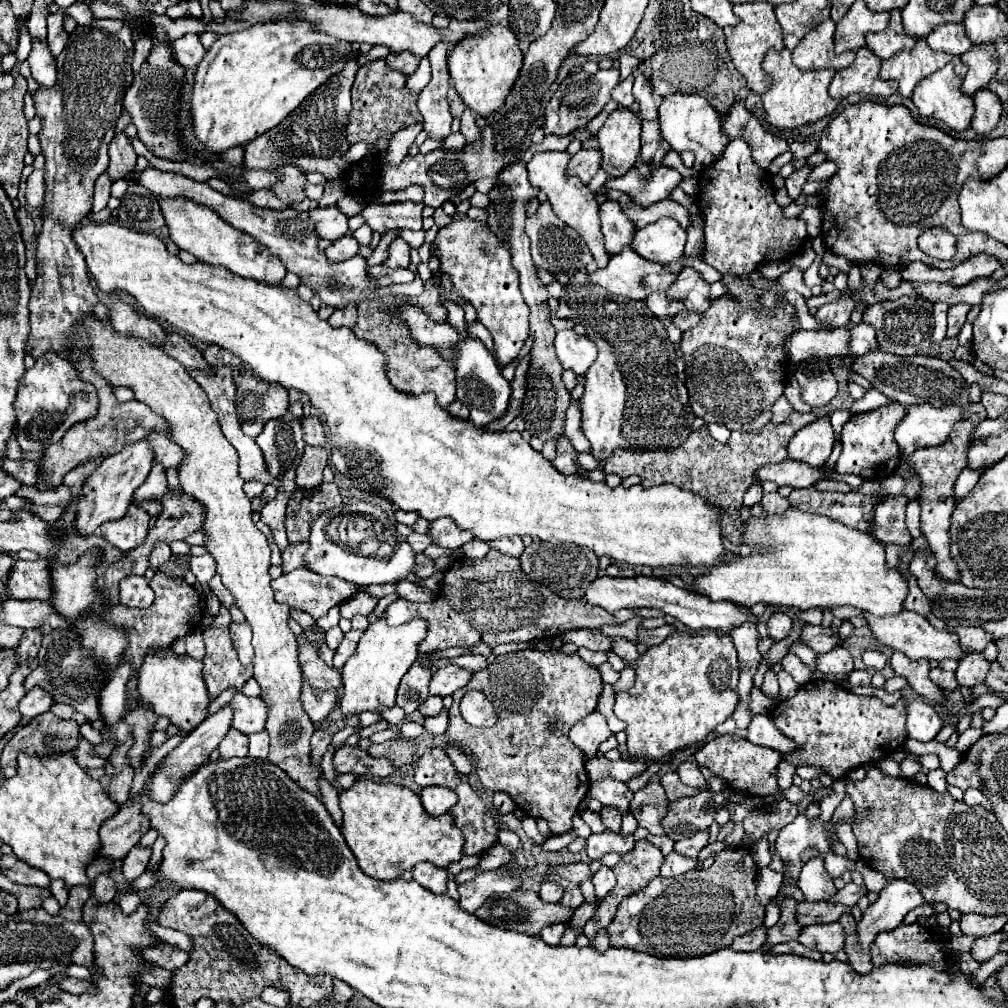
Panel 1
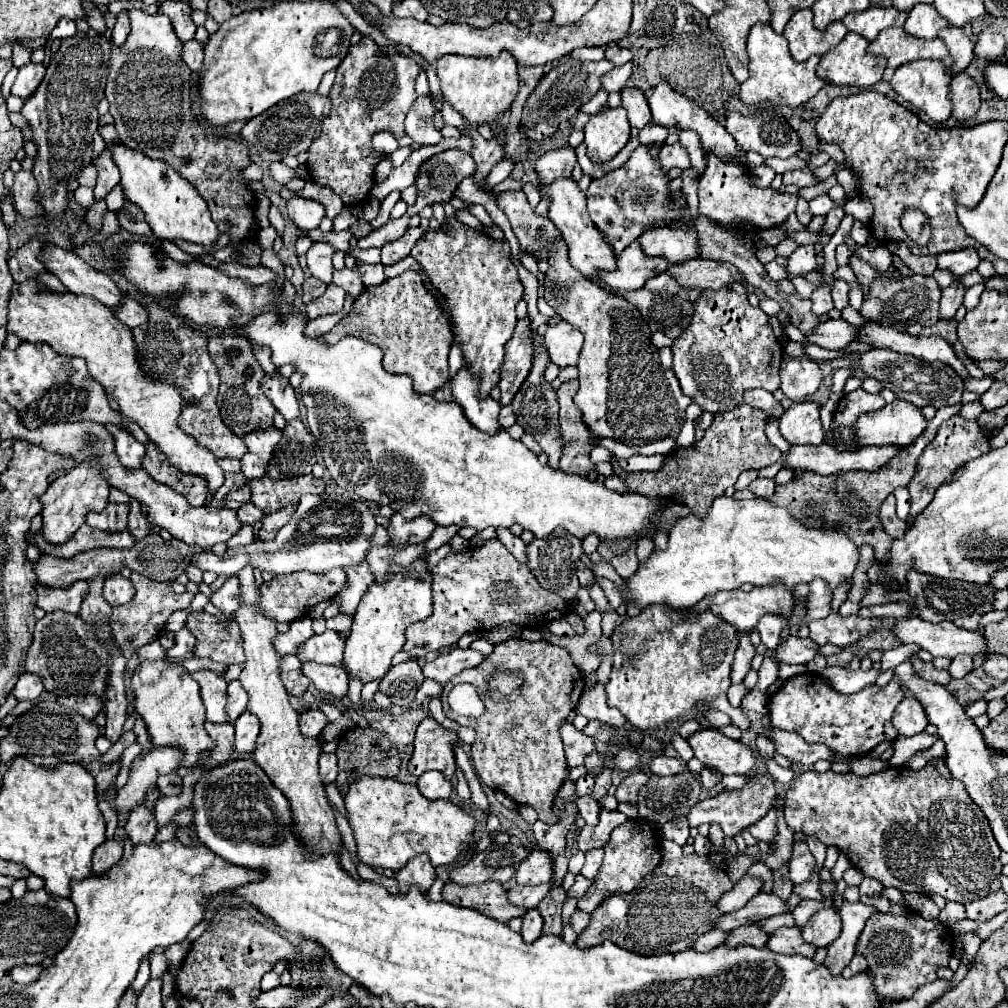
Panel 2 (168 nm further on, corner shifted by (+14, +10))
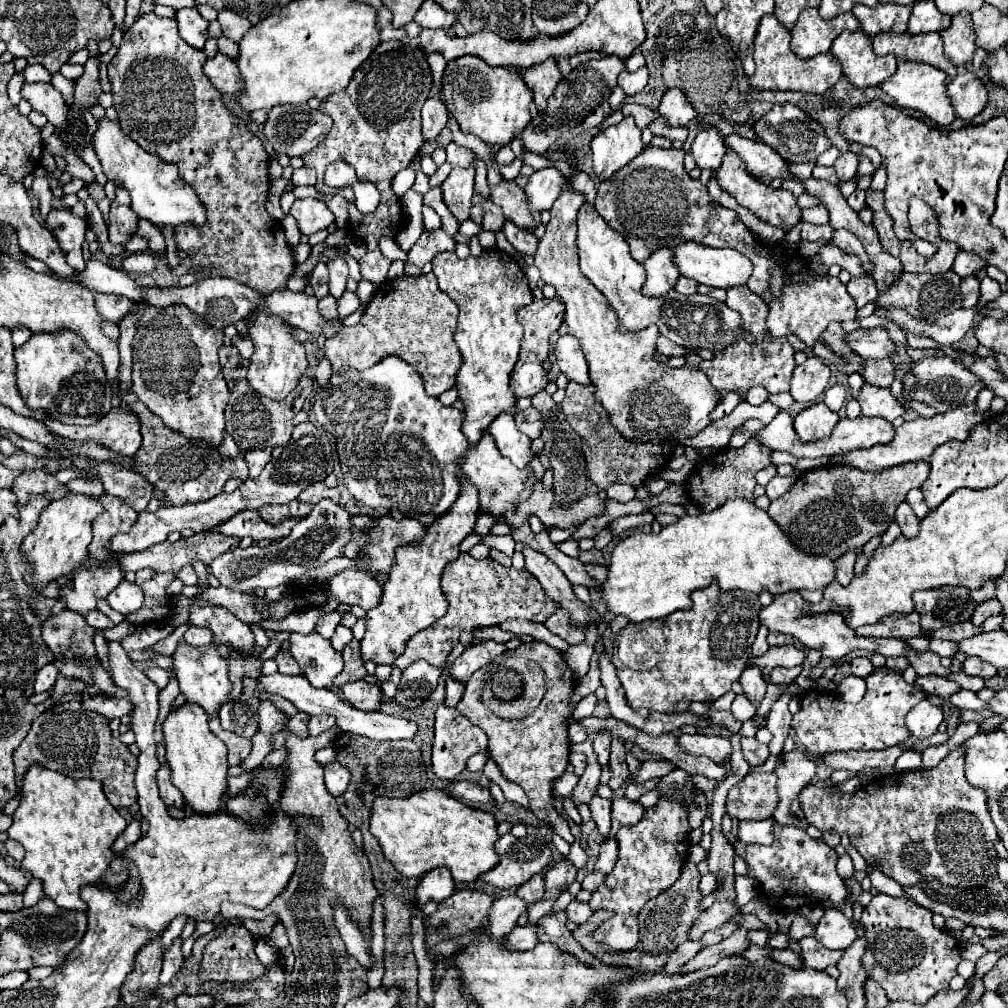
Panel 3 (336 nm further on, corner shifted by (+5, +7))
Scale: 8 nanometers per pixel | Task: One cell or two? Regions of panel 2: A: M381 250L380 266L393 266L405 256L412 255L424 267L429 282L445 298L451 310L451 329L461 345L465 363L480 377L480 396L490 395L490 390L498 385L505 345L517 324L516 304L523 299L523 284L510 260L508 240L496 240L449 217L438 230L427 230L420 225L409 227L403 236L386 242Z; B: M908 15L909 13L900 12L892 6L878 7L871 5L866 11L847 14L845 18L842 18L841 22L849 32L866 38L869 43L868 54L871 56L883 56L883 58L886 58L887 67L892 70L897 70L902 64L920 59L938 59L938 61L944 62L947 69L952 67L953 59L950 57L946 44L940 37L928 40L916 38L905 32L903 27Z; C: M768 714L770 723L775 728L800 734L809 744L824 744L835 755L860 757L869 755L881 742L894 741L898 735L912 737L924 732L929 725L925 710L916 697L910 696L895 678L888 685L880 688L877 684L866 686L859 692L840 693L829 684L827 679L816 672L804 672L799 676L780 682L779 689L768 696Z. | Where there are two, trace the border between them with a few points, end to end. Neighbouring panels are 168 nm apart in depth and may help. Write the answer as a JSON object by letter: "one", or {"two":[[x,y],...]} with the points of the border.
{"A":{"two":[[427,230],[412,246],[410,254]]},"B":{"two":[[902,27],[888,27],[869,43]]},"C":{"two":[[909,695],[895,707],[891,715],[891,723],[898,734]]}}

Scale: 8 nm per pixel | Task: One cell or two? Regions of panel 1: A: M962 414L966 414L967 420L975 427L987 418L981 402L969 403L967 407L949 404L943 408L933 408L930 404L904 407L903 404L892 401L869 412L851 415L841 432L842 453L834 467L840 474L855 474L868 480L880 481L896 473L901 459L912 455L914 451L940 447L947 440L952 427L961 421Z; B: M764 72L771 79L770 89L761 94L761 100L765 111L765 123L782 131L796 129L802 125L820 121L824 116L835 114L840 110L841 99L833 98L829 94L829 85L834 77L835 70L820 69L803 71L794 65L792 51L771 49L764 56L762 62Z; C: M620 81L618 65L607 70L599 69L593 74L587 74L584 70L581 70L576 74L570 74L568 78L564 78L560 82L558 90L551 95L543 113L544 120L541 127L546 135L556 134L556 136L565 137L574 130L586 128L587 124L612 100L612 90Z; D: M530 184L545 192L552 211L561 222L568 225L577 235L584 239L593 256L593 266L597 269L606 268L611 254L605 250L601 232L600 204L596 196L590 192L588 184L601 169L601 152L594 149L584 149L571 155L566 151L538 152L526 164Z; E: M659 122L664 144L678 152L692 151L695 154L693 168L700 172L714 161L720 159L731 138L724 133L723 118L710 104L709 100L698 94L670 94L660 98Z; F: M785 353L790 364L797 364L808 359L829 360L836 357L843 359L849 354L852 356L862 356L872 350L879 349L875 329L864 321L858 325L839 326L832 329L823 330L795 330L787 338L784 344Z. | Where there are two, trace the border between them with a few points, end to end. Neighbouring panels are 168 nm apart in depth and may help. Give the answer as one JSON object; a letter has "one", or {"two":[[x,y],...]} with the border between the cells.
{"A":{"two":[[906,407],[903,416],[892,433],[892,438],[902,457]]},"B":"one","C":"one","D":{"two":[[572,155],[564,169],[587,185]]},"E":"one","F":{"two":[[849,325],[850,342],[848,347],[850,353]]}}

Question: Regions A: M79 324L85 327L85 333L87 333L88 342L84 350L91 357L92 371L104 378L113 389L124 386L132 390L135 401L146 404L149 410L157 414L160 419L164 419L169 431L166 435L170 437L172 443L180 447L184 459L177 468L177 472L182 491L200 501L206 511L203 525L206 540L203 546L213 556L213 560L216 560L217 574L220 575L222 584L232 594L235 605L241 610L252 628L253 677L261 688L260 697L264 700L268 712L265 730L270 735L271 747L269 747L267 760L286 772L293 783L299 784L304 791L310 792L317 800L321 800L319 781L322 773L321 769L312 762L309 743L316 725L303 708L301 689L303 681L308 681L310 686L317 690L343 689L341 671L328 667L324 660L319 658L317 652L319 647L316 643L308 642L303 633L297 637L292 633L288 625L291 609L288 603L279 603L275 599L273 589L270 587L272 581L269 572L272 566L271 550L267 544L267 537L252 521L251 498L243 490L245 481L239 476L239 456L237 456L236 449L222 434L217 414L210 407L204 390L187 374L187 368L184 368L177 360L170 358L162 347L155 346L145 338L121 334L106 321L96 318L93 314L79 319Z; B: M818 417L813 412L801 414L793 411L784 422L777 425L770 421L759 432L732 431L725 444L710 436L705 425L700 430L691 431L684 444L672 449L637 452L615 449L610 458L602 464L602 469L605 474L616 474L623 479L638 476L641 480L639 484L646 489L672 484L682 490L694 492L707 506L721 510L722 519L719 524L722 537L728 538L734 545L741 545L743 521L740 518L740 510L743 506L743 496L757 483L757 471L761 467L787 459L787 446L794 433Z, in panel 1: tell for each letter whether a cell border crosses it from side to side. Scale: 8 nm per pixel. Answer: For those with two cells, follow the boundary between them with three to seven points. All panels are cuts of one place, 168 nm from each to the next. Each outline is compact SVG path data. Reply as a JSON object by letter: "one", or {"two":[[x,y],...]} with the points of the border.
{"A":{"two":[[296,637],[298,660],[303,680]]},"B":"one"}

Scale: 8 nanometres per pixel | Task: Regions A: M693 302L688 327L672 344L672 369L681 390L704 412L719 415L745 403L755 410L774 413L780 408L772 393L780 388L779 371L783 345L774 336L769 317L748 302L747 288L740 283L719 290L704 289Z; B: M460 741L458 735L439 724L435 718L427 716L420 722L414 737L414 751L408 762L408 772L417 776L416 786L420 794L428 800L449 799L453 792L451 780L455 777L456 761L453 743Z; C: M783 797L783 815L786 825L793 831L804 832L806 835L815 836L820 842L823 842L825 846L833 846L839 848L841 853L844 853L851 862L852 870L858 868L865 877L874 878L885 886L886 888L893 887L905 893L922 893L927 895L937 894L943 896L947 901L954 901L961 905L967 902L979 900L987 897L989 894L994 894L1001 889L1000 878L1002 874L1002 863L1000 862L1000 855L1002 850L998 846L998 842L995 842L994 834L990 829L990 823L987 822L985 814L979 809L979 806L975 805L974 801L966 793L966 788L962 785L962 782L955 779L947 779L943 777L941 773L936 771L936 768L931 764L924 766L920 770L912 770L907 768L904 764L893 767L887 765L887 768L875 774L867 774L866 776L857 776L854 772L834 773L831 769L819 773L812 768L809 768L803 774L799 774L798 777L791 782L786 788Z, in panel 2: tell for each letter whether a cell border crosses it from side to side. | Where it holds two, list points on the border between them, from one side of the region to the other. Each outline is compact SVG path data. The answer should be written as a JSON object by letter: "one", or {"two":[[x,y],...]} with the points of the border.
{"A":{"two":[[771,393],[766,389],[749,389],[742,397],[743,402]]},"B":{"two":[[418,777],[424,771],[437,770],[450,781]]},"C":"one"}

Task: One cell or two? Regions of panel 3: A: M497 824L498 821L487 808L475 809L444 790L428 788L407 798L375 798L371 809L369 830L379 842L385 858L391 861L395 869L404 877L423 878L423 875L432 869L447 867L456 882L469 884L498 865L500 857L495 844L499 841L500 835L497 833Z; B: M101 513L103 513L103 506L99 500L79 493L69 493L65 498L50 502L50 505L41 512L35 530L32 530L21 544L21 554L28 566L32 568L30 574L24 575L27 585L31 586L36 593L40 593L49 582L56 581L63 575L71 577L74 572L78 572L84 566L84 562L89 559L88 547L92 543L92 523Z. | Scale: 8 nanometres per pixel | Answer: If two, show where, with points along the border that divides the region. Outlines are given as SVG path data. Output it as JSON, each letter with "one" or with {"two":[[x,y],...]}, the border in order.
{"A":"one","B":"one"}

